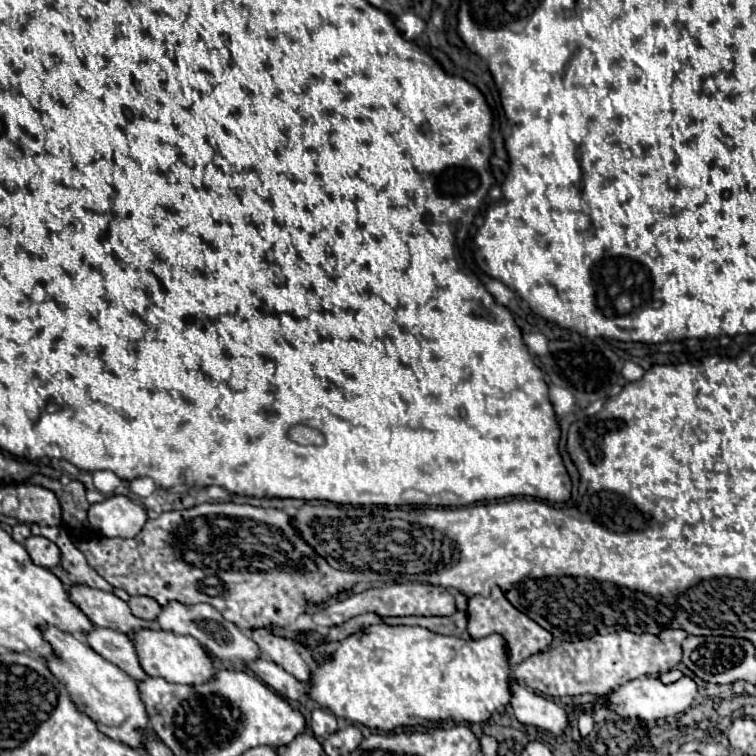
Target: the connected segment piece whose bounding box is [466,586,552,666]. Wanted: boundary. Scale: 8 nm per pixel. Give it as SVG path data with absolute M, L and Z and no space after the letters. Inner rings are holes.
M498 586L492 588L490 598L482 598L482 596L472 596L468 602L468 634L478 640L490 634L500 634L504 636L506 648L508 648L508 662L510 666L516 666L520 662L524 662L528 656L538 654L548 650L550 642L552 642L552 634L548 630L544 630L542 626L538 626L534 620L530 620L526 614L518 612L502 594L502 590Z

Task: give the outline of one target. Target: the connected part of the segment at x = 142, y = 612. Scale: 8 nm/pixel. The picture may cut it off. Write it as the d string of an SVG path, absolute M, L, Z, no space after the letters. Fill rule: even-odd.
M130 596L128 606L134 616L144 618L144 620L156 620L156 616L160 612L160 604L148 596Z

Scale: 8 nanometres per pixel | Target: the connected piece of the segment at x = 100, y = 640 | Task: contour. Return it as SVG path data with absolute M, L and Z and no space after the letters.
M96 628L94 632L86 634L86 640L102 658L122 668L136 682L144 682L144 678L148 678L140 666L140 660L136 658L136 644L130 636L116 630Z

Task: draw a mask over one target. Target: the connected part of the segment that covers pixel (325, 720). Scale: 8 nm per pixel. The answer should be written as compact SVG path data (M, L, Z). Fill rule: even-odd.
M316 708L312 712L312 720L310 720L310 728L314 732L314 736L326 736L326 734L332 734L338 730L338 724L336 724L336 716L328 710L322 710L322 708Z

